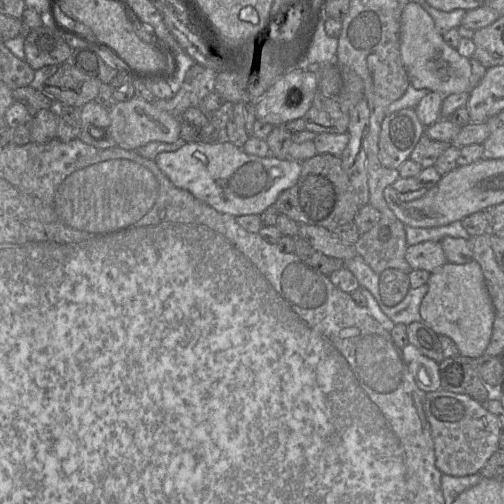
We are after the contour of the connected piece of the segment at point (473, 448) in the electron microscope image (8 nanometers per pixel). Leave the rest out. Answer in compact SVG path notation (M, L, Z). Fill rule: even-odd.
M439 389L426 394L424 413L434 442L436 466L444 475L467 476L479 473L489 458L498 451L498 440L502 428L495 415L473 398L460 393Z

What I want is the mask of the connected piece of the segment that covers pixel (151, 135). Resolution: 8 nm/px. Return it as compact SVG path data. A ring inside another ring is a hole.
M134 97L125 102L117 102L109 109L111 124L107 128L116 145L124 150L141 148L151 142L175 143L180 139L181 121L166 111L155 107L153 102L147 102Z

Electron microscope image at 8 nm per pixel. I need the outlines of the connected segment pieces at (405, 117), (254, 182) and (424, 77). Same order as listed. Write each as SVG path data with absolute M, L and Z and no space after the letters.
M415 108L388 114L382 122L379 138L379 160L387 168L398 169L414 150L425 127Z
M227 139L186 142L176 151L158 154L154 161L176 187L234 217L260 215L273 207L279 194L296 184L302 171L302 162L272 155L251 155Z
M409 1L400 19L400 55L410 84L416 89L428 89L444 97L471 92L472 62L451 47L437 30L431 15L419 4Z

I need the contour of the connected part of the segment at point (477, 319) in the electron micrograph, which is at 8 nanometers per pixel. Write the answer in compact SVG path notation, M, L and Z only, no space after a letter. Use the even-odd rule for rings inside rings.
M473 259L464 264L446 262L430 273L426 284L428 291L419 310L421 321L437 335L452 339L460 355L471 358L483 356L491 339L495 309L479 263Z

